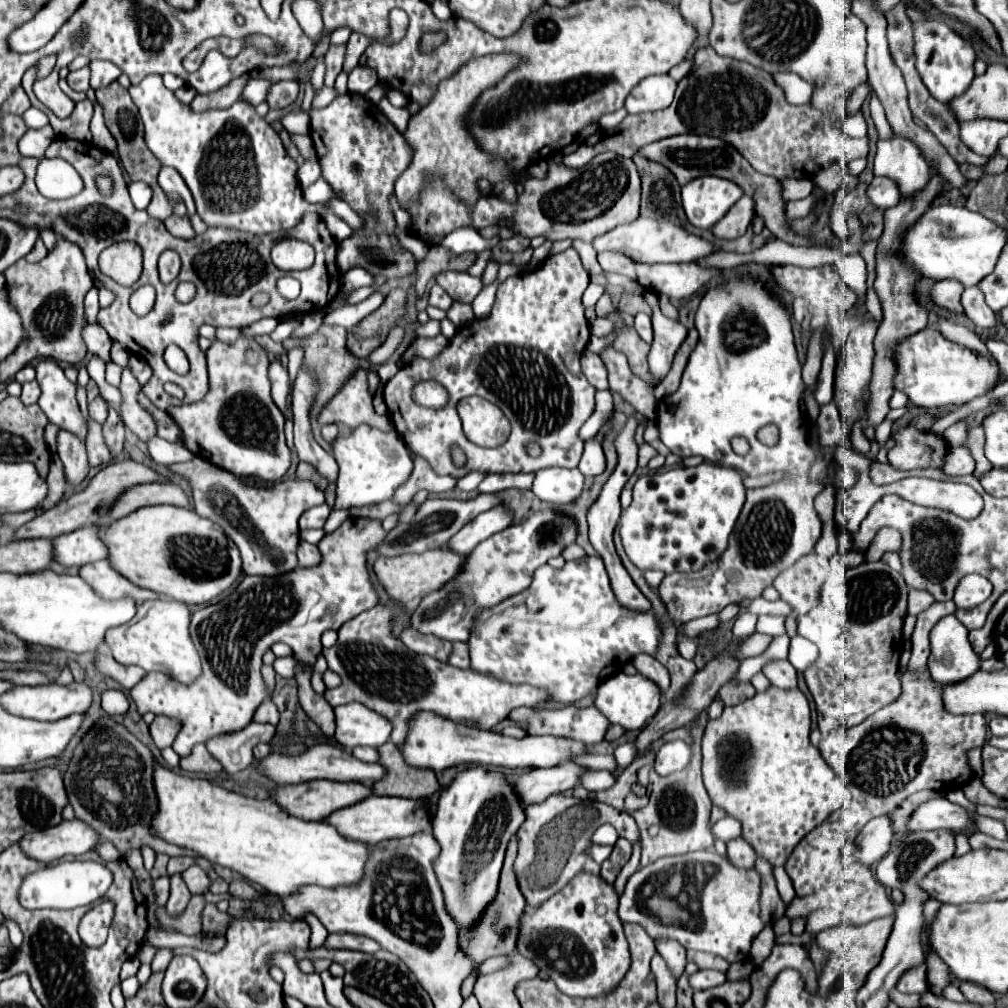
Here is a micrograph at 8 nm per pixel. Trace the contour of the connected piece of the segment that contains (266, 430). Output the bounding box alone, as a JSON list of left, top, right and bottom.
[166,333,290,483]

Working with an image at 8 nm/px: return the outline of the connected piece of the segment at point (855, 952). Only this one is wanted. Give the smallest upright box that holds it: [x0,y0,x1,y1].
[816,917,894,1000]

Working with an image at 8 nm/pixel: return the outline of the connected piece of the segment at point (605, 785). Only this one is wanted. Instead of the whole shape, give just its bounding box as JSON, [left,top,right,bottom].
[582,771,616,791]

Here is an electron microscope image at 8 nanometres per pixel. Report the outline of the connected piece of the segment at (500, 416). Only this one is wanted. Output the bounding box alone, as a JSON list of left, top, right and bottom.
[458,397,510,447]

